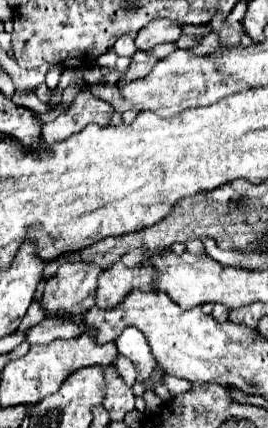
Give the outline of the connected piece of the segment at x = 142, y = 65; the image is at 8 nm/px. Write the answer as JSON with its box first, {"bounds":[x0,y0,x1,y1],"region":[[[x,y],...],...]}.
{"bounds":[117,51,155,87],"region":[[[135,51],[133,57],[131,57],[131,65],[129,65],[129,69],[125,71],[125,77],[123,77],[117,85],[123,87],[125,83],[129,83],[129,81],[133,81],[133,79],[137,79],[137,77],[145,77],[145,73],[149,73],[153,65],[155,65],[155,57],[151,57],[151,55],[145,53],[145,51]]]}

